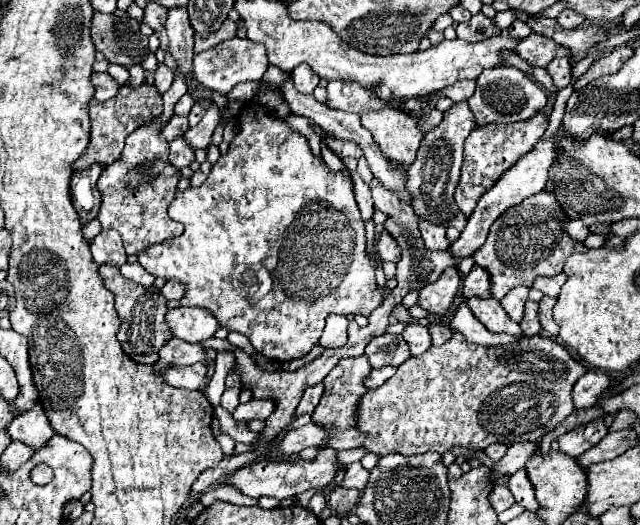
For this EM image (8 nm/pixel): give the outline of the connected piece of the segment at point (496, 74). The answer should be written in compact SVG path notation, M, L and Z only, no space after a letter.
M497 67L497 69L485 69L481 77L477 79L477 89L473 97L467 101L469 109L475 115L475 123L489 125L489 123L517 123L527 121L535 113L539 113L547 105L545 91L523 71L515 67Z

